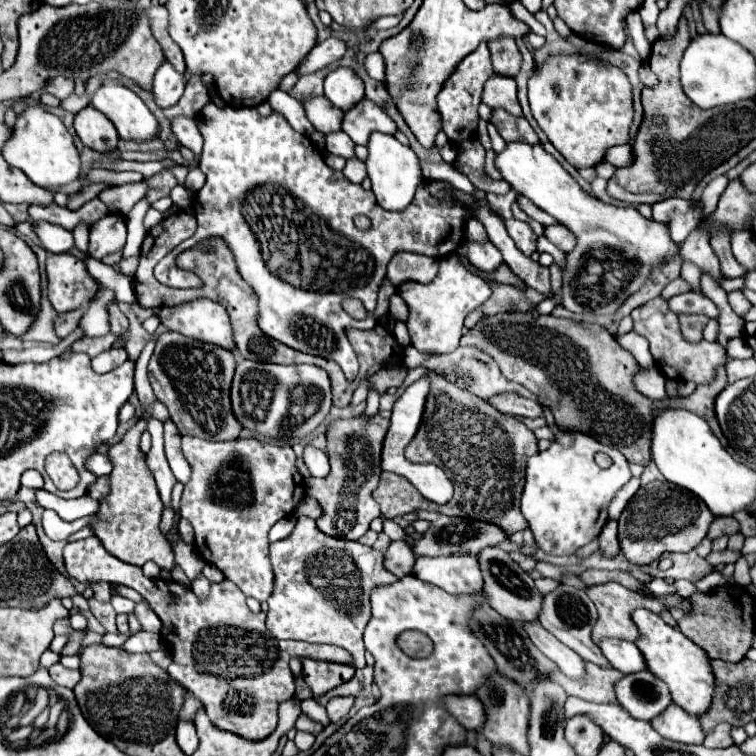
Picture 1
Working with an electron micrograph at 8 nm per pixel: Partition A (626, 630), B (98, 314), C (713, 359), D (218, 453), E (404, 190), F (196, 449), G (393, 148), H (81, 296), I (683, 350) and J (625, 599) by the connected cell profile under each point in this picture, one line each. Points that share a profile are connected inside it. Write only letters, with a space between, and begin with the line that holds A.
A J
B
C I
D F
E G
H

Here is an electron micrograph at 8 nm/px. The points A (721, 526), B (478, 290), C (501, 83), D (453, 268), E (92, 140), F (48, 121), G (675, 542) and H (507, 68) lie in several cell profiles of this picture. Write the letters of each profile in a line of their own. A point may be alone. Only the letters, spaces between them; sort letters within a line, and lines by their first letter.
A
B D
C
E
F
G
H

